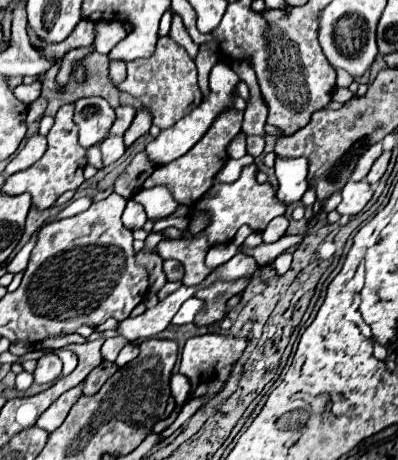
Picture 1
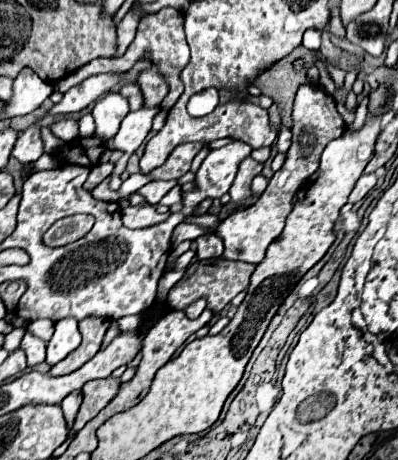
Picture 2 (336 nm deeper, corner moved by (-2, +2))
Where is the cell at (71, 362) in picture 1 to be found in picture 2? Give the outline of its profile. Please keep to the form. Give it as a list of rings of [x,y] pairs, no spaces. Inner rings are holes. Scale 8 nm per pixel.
[[[74,319],[58,321],[56,331],[54,331],[52,339],[48,341],[46,363],[56,365],[58,361],[66,359],[74,349],[78,349],[80,343],[82,343],[82,335],[78,331],[78,321],[74,321]]]

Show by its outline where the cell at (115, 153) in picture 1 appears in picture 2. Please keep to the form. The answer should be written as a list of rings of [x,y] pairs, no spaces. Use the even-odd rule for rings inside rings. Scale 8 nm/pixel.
[[[142,107],[138,111],[130,111],[124,117],[118,133],[114,135],[112,147],[118,151],[124,151],[124,153],[134,153],[140,147],[140,143],[144,141],[144,137],[148,135],[156,113],[158,113],[158,107],[154,107],[154,109]]]

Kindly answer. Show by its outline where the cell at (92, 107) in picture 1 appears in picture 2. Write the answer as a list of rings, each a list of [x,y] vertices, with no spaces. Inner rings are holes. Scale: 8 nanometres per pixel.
[[[106,93],[100,97],[92,109],[92,117],[96,123],[94,137],[112,139],[118,133],[120,121],[128,115],[128,101],[120,93]]]

